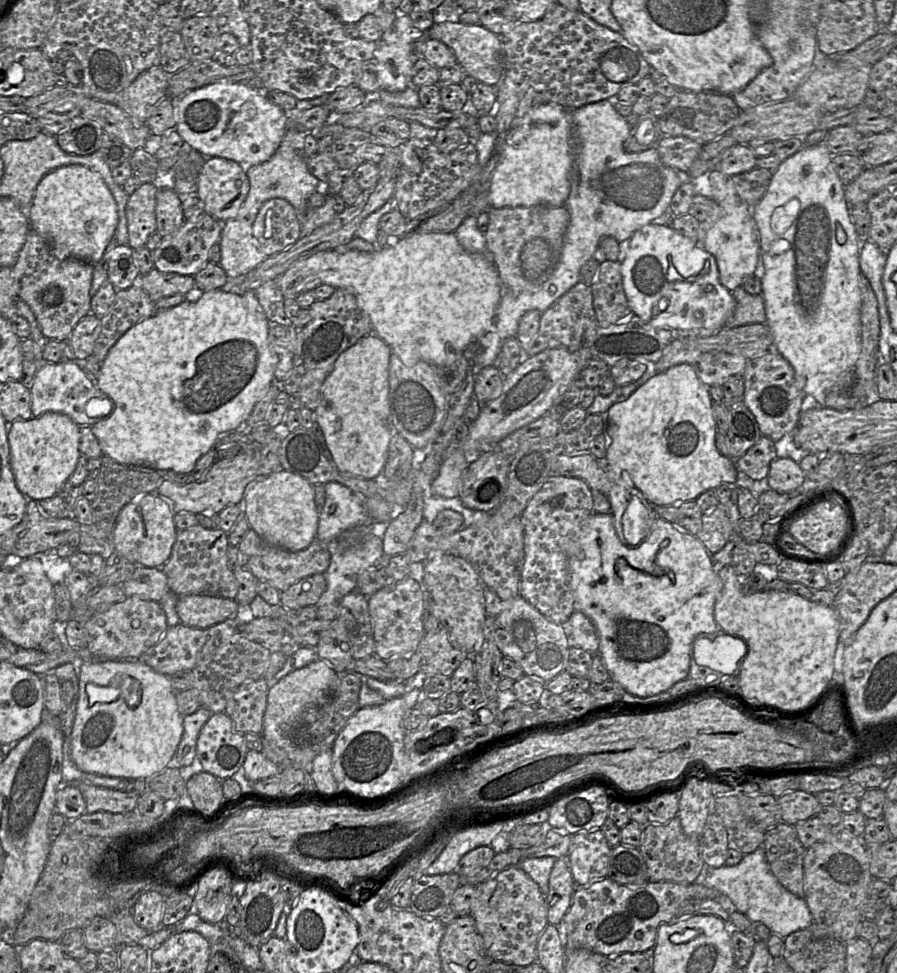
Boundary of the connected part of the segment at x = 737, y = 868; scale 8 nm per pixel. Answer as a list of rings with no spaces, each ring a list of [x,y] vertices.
[[[763,845],[754,852],[744,855],[735,866],[704,867],[694,883],[702,884],[726,895],[736,909],[749,920],[753,923],[764,924],[772,934],[777,934],[781,938],[806,929],[813,923],[813,917],[805,899],[785,889],[770,871]]]

